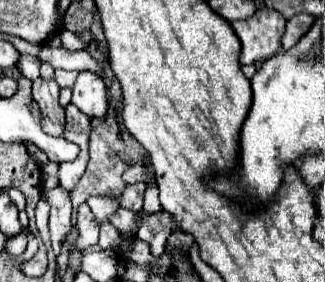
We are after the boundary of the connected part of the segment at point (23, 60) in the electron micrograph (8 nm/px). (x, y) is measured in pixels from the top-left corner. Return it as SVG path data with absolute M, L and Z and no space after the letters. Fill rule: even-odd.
M22 55L16 63L16 67L20 69L22 77L34 81L40 77L40 59L38 57L32 57L32 55Z

